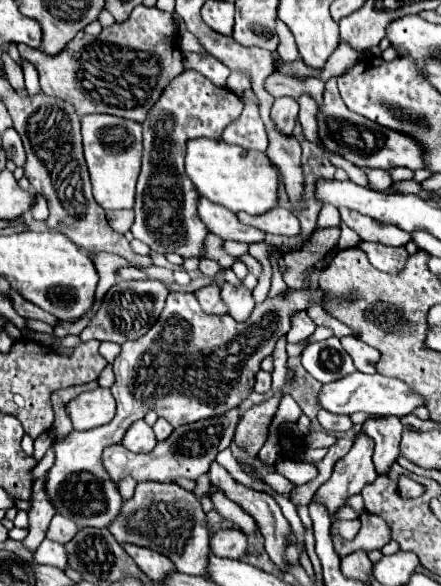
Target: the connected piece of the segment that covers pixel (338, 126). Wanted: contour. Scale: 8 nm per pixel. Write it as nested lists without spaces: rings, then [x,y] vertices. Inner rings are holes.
[[[333,77],[325,84],[325,100],[317,114],[319,136],[323,140],[323,146],[329,152],[341,154],[355,166],[369,166],[369,168],[383,168],[383,170],[391,166],[405,166],[411,170],[425,168],[425,148],[421,148],[421,144],[417,144],[413,136],[393,132],[391,128],[373,124],[371,120],[365,120],[363,116],[357,116],[355,112],[351,112],[339,96],[336,81],[337,77]]]

